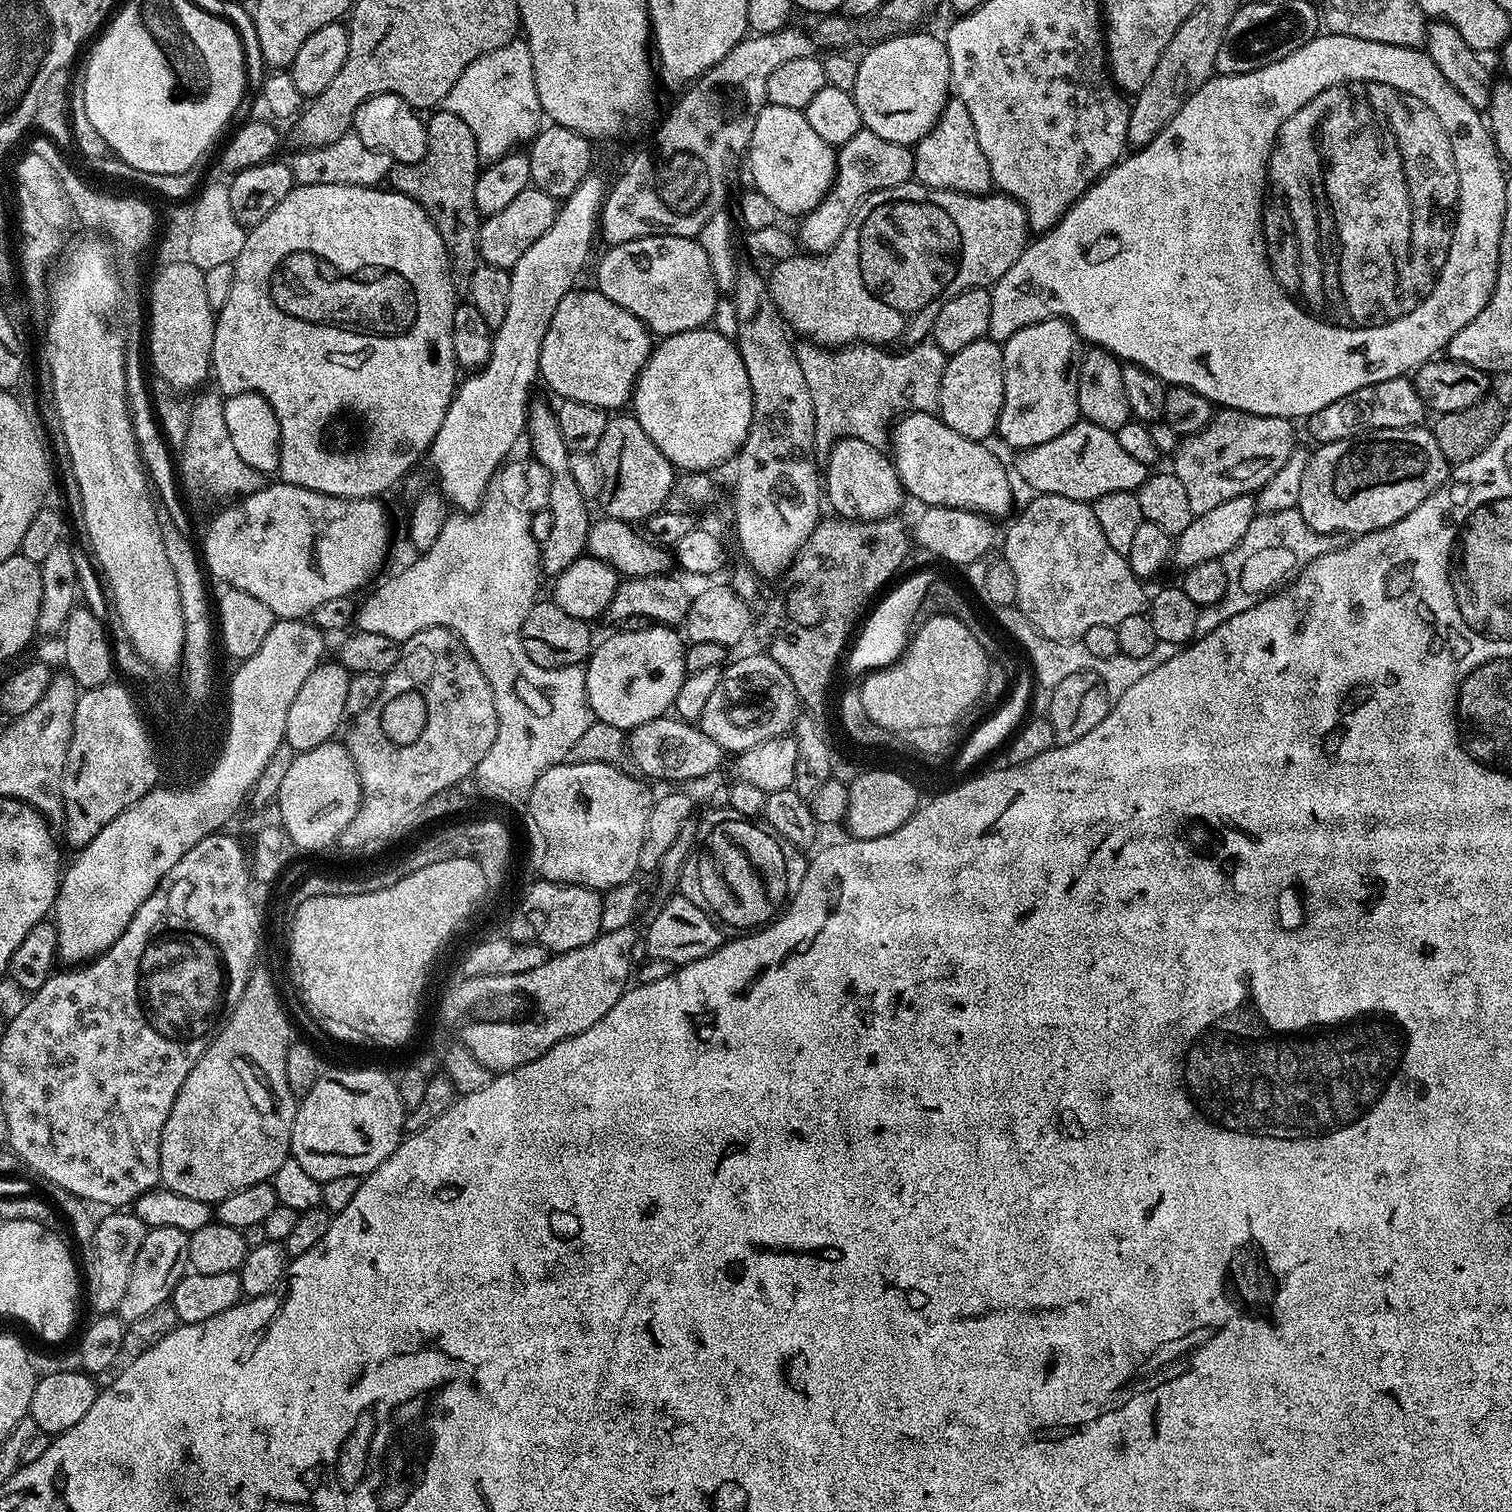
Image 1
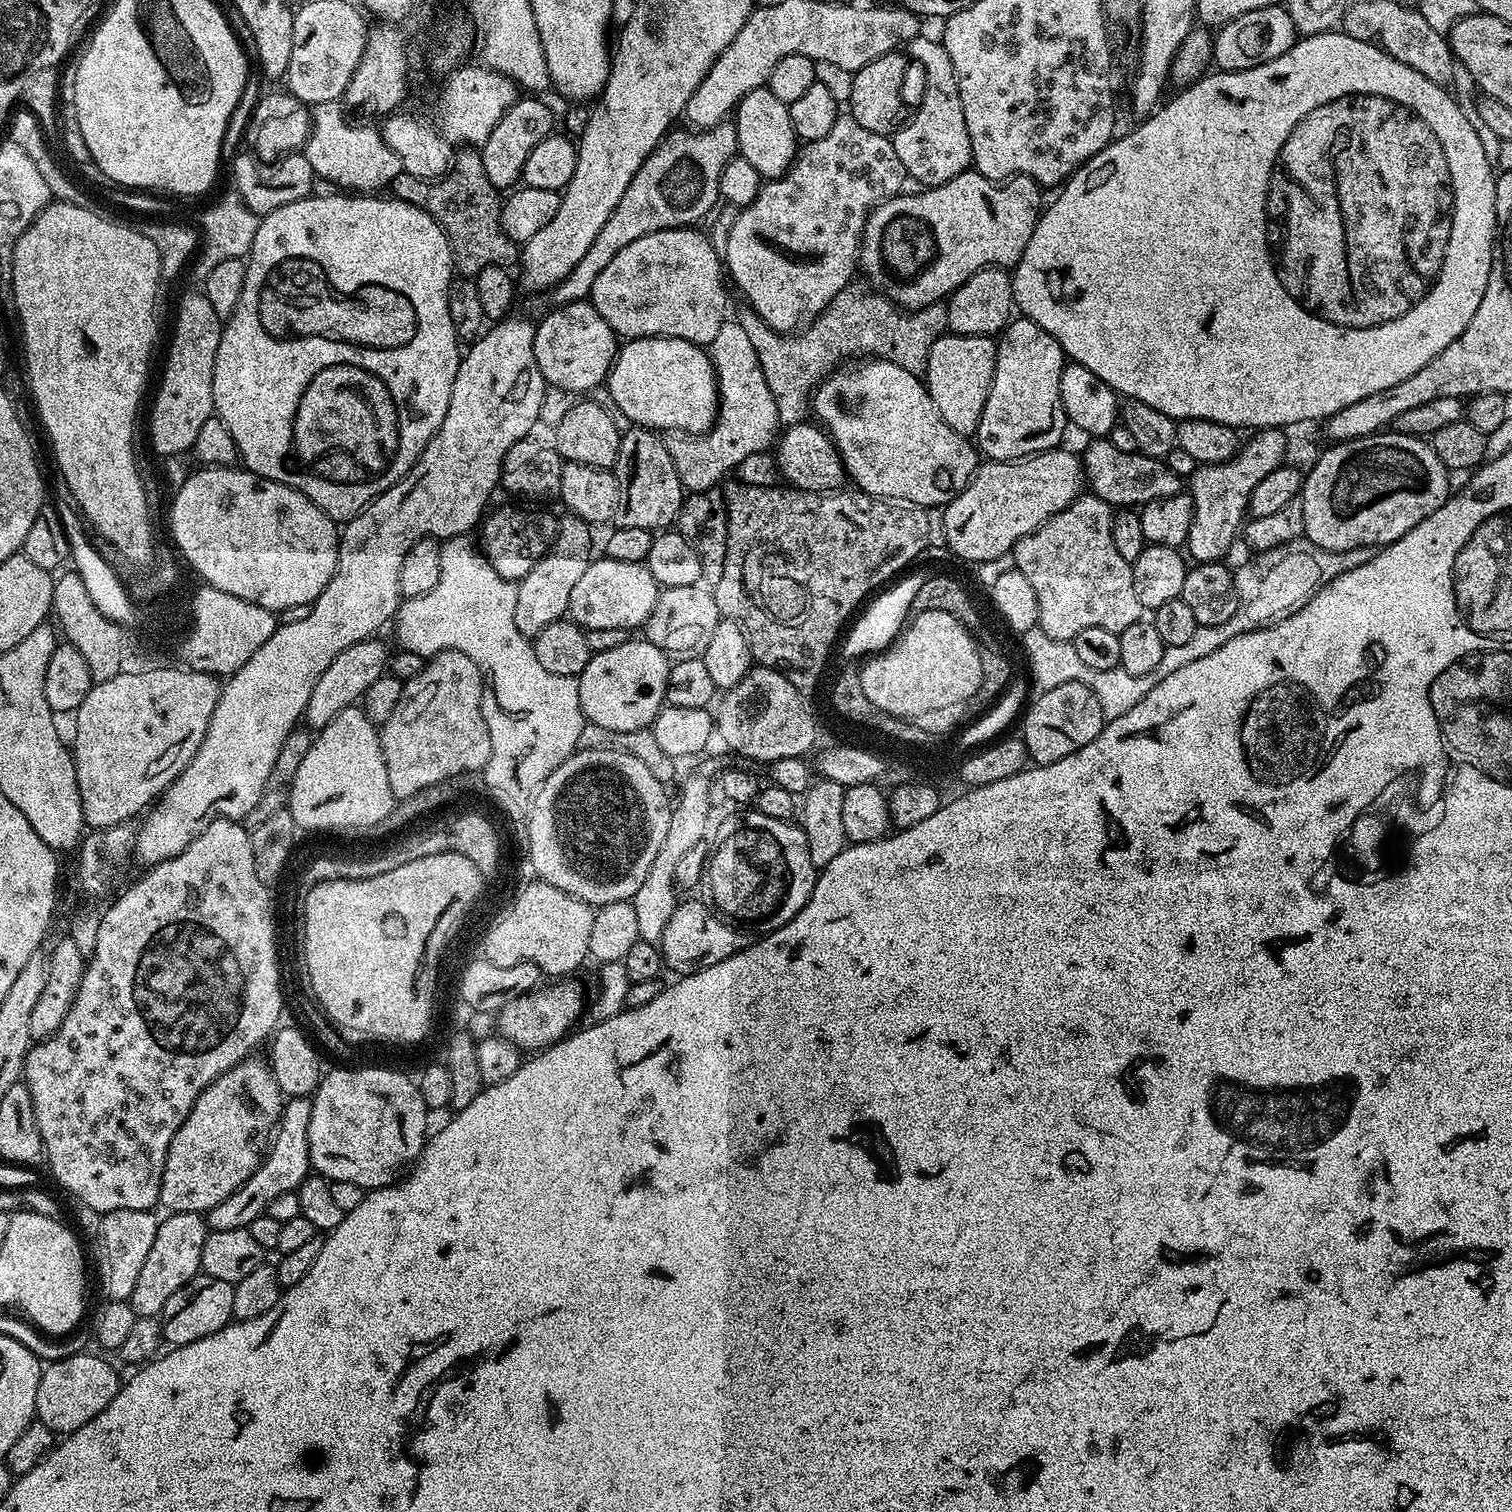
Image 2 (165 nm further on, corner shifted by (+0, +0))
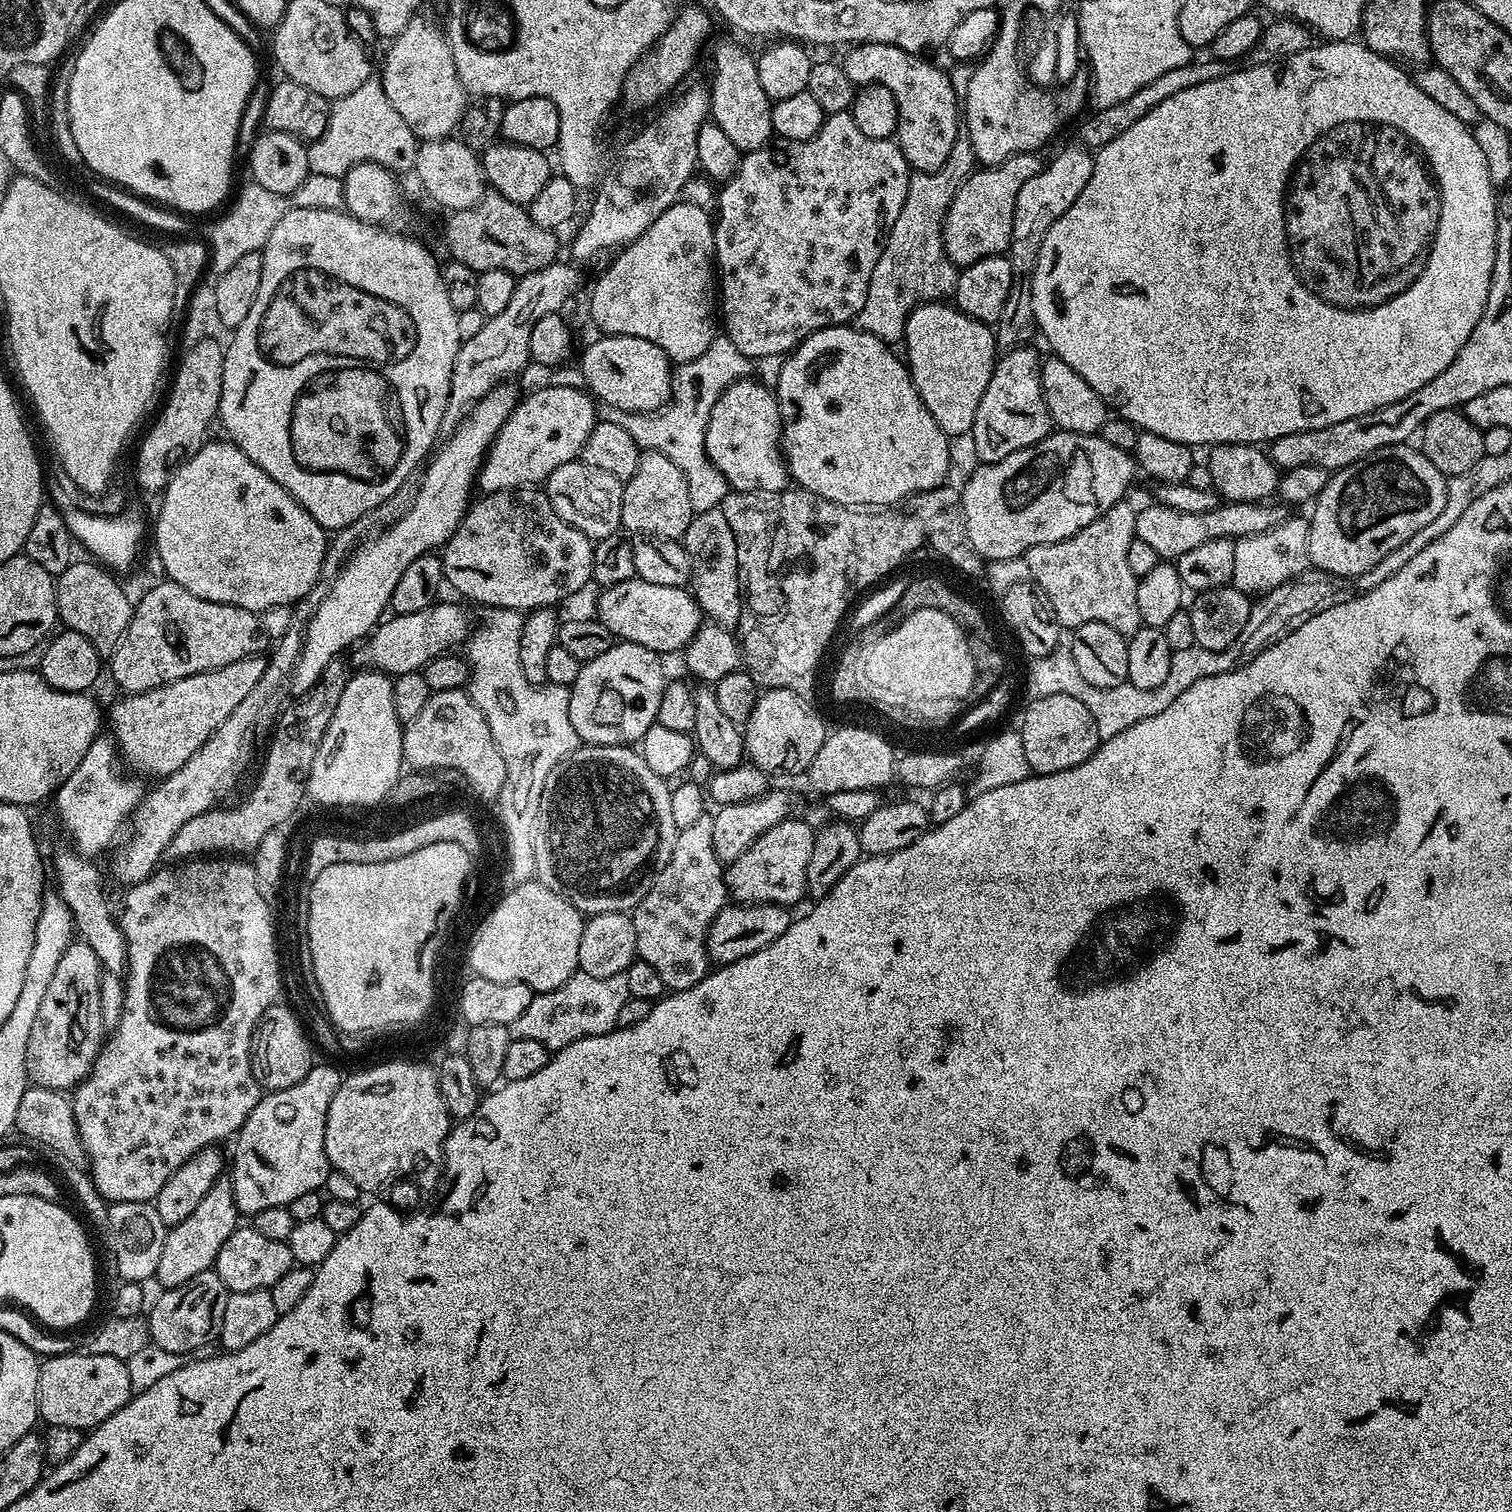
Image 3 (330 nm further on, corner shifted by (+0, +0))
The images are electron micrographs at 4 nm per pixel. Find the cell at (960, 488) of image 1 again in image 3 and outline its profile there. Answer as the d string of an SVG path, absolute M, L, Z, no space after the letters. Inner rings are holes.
M837 326L823 328L812 332L803 342L796 345L794 351L781 363L778 386L774 395L780 407L780 427L782 429L782 451L784 462L788 466L788 475L796 480L805 492L812 492L815 496L826 498L835 504L870 504L873 506L887 506L899 504L905 498L915 496L917 492L925 492L931 488L941 487L948 476L948 467L952 464L952 452L948 449L950 437L934 422L930 410L922 402L918 390L908 373L907 363L900 360L891 352L889 345L879 340L874 334L864 332L855 326Z

